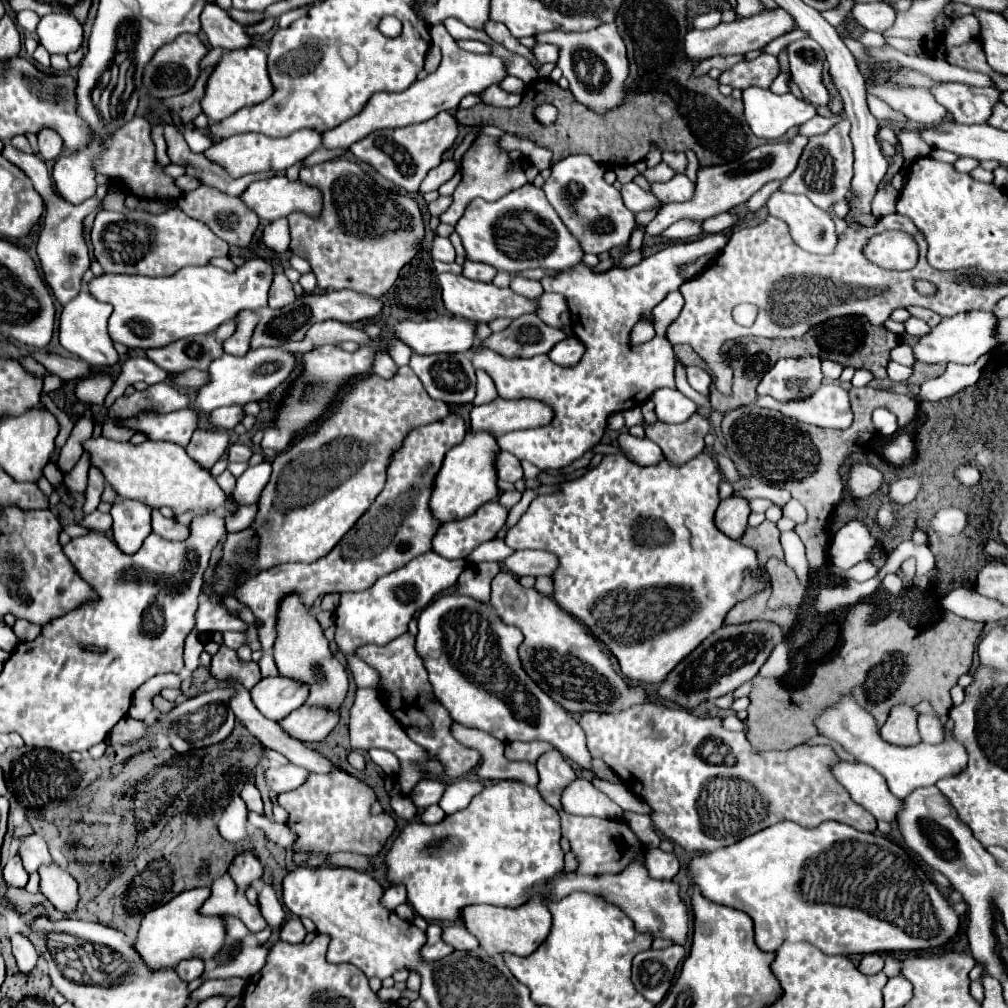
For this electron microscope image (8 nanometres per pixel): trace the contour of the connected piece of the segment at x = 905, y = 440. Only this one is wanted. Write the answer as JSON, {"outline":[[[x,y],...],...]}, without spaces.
{"outline":[[[898,434],[898,438],[884,444],[882,456],[894,466],[908,466],[912,462],[912,438],[908,434]]]}

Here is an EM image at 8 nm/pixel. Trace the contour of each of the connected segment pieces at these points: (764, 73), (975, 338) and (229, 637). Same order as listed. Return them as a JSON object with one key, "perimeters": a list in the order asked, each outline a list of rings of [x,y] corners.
{"perimeters":[[[[758,56],[758,60],[738,62],[729,70],[718,76],[720,84],[728,84],[733,89],[744,90],[750,86],[768,88],[772,80],[778,76],[778,60],[776,56]]],[[[962,312],[952,318],[944,318],[930,334],[922,336],[920,342],[914,346],[914,356],[918,362],[958,362],[958,364],[972,364],[982,354],[988,354],[996,348],[996,324],[998,318],[994,312]]],[[[250,626],[246,632],[224,632],[224,644],[228,648],[234,648],[234,650],[238,650],[242,644],[250,644],[254,650],[262,650],[260,640],[254,642],[254,638],[256,638],[254,626]]]]}

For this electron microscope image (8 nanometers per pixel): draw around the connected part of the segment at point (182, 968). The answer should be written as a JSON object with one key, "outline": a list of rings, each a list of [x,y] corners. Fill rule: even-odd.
{"outline":[[[182,960],[178,966],[176,966],[176,972],[182,980],[186,982],[192,982],[196,980],[198,976],[202,976],[204,972],[204,962],[202,960]]]}

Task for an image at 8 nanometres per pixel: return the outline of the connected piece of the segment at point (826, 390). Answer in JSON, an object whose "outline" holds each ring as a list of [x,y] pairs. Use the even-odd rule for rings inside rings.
{"outline":[[[824,384],[814,392],[814,396],[806,400],[794,400],[790,404],[782,404],[770,396],[758,396],[754,406],[774,408],[786,416],[820,428],[848,428],[852,424],[848,390],[840,384]]]}

